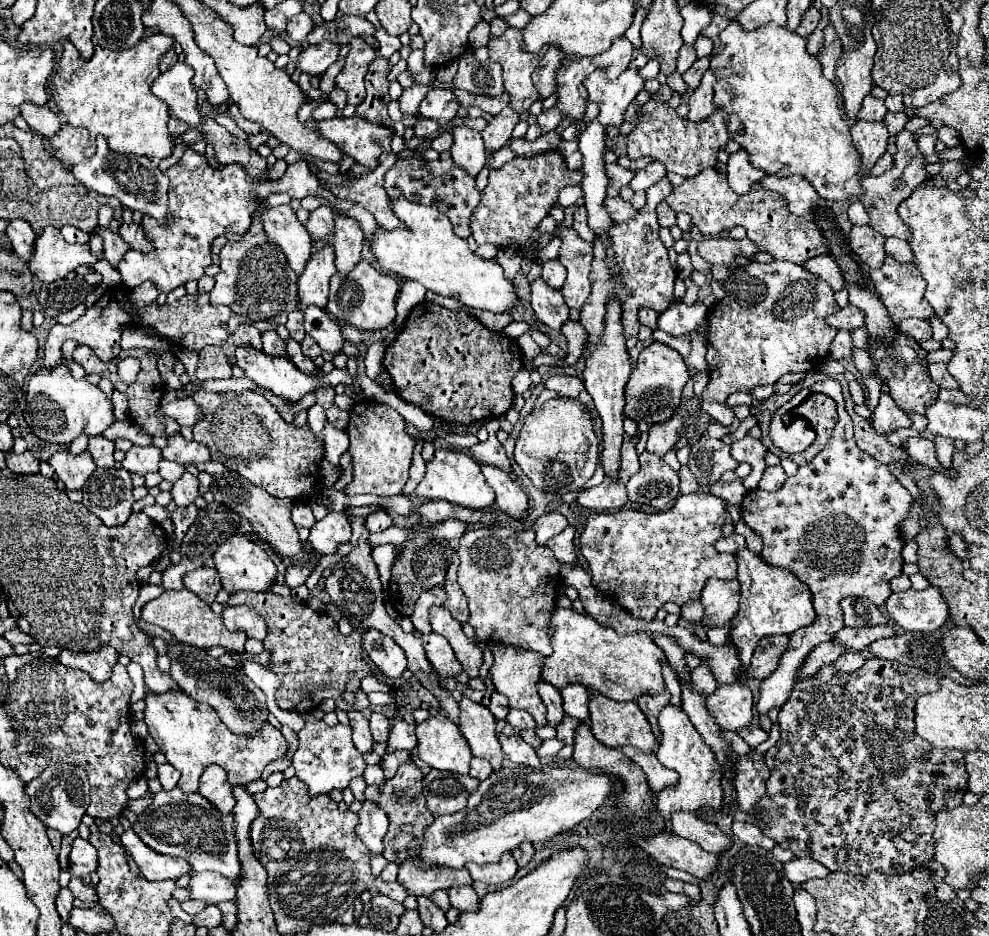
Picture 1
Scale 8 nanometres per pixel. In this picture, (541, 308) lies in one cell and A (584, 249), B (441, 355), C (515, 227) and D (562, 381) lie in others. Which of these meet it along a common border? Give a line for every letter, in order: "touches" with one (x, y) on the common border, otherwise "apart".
A: touches (564, 299)
B: apart
C: apart
D: apart

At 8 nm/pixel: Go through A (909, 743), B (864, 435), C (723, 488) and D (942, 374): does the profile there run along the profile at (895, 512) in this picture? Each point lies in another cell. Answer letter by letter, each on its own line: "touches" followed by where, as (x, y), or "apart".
A: touches (791, 693)
B: touches (865, 451)
C: touches (743, 497)
D: apart

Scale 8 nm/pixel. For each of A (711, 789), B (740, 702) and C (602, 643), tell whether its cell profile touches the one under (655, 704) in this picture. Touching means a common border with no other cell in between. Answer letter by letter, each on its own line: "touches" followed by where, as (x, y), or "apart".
A: touches (657, 721)
B: apart
C: touches (650, 693)

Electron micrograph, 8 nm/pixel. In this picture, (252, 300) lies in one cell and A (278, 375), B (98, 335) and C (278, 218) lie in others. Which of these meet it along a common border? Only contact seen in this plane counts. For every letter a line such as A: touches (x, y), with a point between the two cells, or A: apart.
A: apart
B: touches (219, 304)
C: touches (276, 244)

